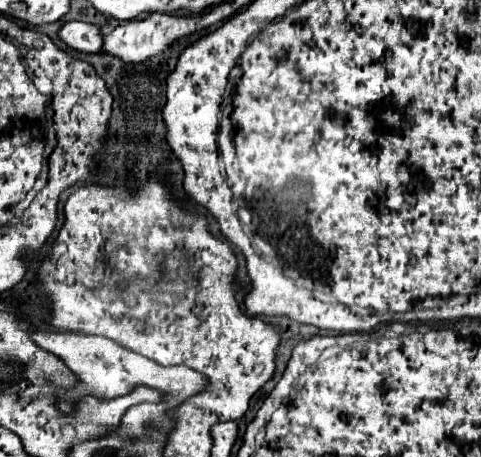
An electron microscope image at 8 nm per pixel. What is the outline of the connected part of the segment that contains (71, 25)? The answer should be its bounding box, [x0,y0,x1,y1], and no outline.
[58,22,102,52]

